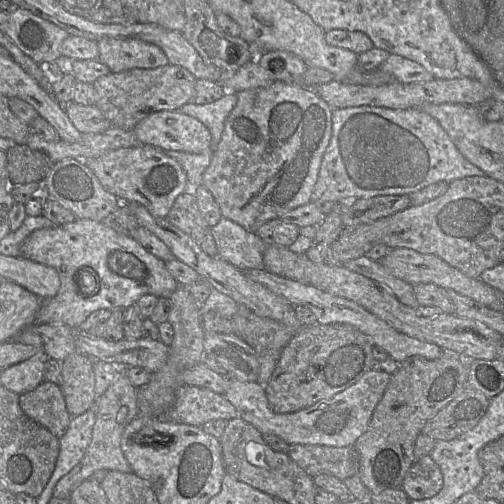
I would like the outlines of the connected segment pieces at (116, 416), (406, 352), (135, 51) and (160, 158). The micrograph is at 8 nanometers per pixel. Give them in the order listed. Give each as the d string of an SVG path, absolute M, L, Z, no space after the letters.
M118 367L117 372L105 392L97 397L97 411L92 428L91 441L80 462L63 475L53 489L53 497L69 498L70 493L83 480L96 471L120 471L129 473L131 467L121 450L121 435L125 426L138 414L138 389L134 387L126 373L126 367Z
M249 269L244 270L243 273L251 280L262 284L273 293L286 299L293 306L307 307L314 314L317 324L326 325L338 323L348 324L355 327L361 333L366 335L374 345L384 349L389 357L395 360L398 364L410 356L422 356L426 359L434 360L439 358L444 352L444 350L436 344L420 341L398 332L385 321L371 314L357 303L346 298L329 294L309 284L283 278L270 273L265 269Z
M133 37L99 38L98 60L111 72L131 68L157 68L169 64L168 58L157 45Z
M151 145L109 150L84 162L121 202L137 202L156 218L166 218L176 197L187 190L187 177L179 163Z

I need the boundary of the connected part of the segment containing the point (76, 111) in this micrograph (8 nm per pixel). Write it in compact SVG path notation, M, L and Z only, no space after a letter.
M70 101L62 105L69 120L82 135L104 132L112 126L95 104L82 105Z

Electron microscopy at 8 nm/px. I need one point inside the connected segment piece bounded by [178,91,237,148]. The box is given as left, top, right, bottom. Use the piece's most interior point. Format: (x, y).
(212, 115)

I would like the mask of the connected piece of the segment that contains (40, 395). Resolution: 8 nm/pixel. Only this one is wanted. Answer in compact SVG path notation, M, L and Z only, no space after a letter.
M43 381L35 389L19 395L19 405L32 420L47 428L57 438L66 432L71 415L59 385Z

